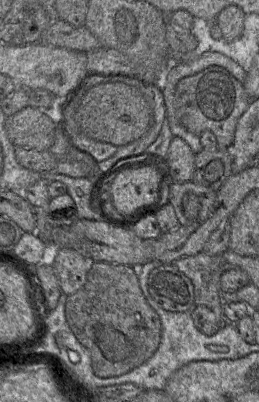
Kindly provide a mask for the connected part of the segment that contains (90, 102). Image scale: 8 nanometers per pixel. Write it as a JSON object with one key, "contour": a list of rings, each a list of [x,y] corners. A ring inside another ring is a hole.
{"contour":[[[104,83],[90,89],[78,107],[78,126],[88,137],[116,147],[142,137],[153,123],[153,113],[139,90],[124,83]]]}

